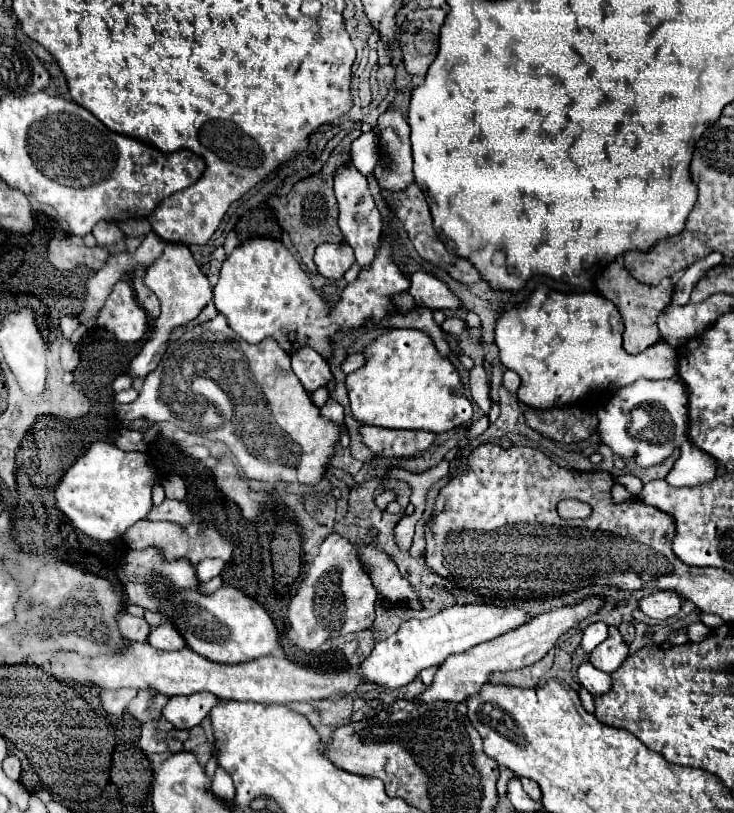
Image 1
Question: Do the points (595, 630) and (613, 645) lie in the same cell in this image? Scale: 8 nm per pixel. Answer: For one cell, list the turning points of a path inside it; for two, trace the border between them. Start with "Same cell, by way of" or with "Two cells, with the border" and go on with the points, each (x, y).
Two cells, with the border (589, 654), (599, 643), (603, 643), (607, 639), (608, 626)

